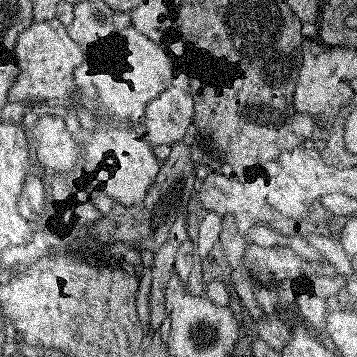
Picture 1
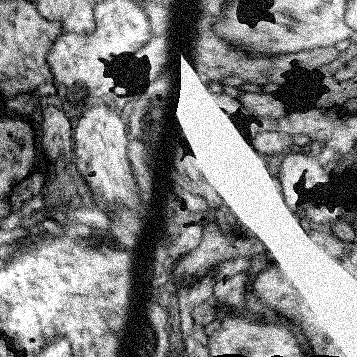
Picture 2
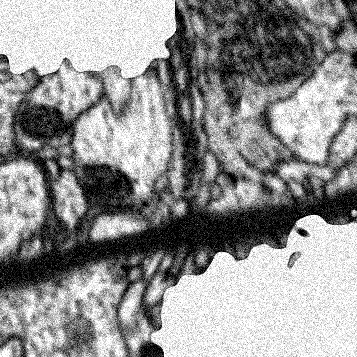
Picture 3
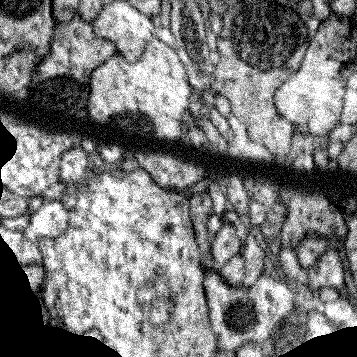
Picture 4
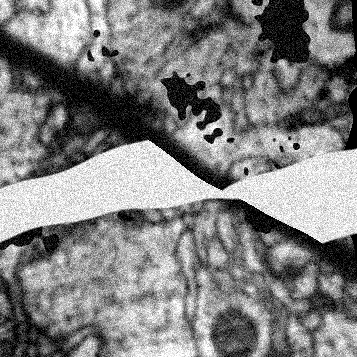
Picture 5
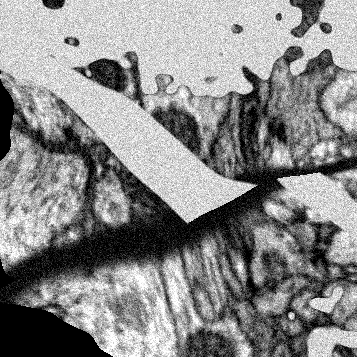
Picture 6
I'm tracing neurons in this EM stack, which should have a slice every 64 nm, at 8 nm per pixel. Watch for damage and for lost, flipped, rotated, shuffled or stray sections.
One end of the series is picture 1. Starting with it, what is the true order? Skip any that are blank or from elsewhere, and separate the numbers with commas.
1, 5, 2, 6, 3, 4

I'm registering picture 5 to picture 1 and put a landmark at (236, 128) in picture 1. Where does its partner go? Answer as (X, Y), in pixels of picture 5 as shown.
(173, 64)

